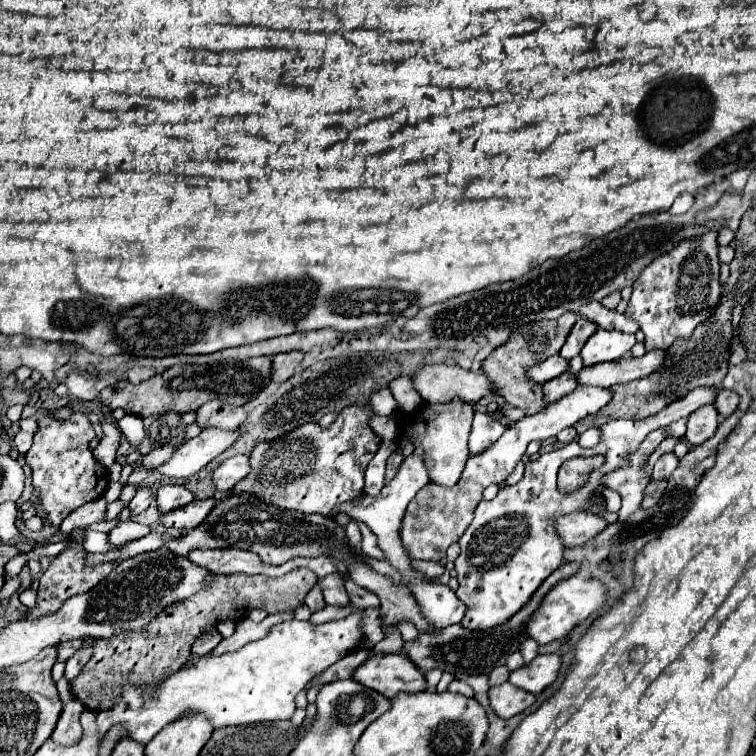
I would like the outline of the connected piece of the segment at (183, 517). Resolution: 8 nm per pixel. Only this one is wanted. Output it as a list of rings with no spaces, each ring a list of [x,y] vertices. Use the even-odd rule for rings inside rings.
[[[194,500],[188,506],[180,508],[180,510],[172,510],[168,514],[162,516],[162,524],[166,528],[182,528],[182,530],[192,530],[196,526],[200,526],[206,516],[212,512],[212,508],[216,506],[216,502],[206,502],[206,500]]]

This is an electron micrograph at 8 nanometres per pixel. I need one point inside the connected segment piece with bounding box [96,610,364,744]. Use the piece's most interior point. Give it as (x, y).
(258, 683)

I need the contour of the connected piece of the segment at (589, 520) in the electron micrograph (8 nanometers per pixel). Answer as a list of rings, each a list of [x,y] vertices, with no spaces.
[[[568,514],[556,522],[556,530],[560,530],[560,538],[564,538],[566,548],[584,546],[590,538],[600,534],[608,526],[608,522],[598,514]]]

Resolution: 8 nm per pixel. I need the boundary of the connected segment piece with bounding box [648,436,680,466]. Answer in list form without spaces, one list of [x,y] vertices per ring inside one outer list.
[[[668,436],[668,438],[664,438],[660,444],[658,444],[658,448],[652,452],[652,456],[650,456],[650,466],[660,458],[660,456],[664,456],[664,454],[670,454],[672,450],[674,450],[674,446],[680,442],[680,438],[672,438],[672,436]]]

